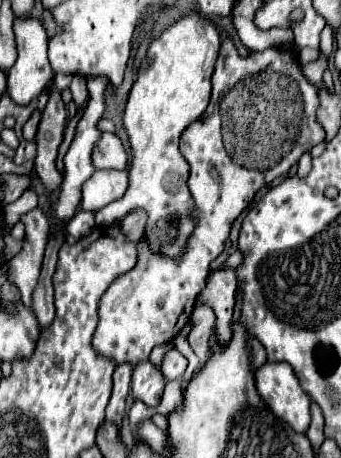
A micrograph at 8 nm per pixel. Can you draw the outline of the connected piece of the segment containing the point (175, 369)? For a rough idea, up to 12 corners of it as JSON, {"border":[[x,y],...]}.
{"border":[[176,348],[166,352],[160,370],[166,380],[184,374],[186,358]]}

